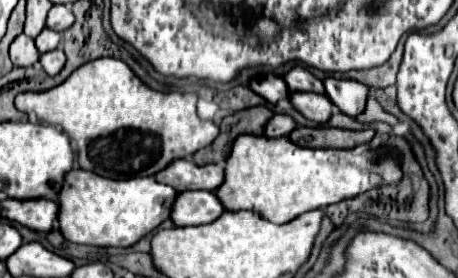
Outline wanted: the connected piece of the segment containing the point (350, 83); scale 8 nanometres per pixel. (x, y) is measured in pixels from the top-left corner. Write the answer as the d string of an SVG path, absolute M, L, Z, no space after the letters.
M326 78L326 96L348 116L358 116L366 108L368 100L368 86L356 82L356 80L336 80Z

